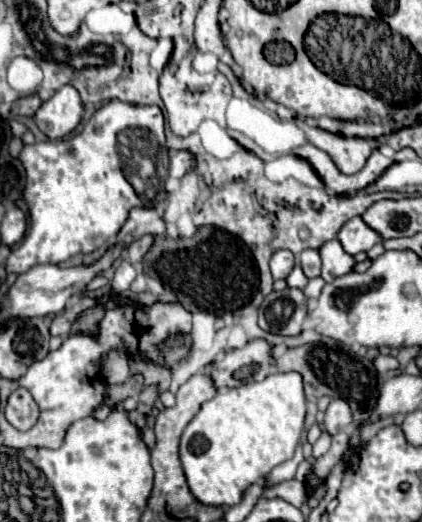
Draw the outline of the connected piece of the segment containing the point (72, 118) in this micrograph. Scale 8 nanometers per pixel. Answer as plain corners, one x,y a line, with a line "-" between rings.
73,86
59,88
41,108
35,112
37,128
51,140
69,134
83,116
83,104
79,92

